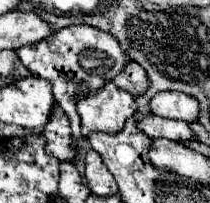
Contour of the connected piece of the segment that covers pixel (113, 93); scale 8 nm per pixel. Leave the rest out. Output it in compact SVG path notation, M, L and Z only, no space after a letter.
M108 81L98 91L84 89L78 97L78 115L82 119L82 135L90 131L120 131L124 121L136 113L134 97Z

